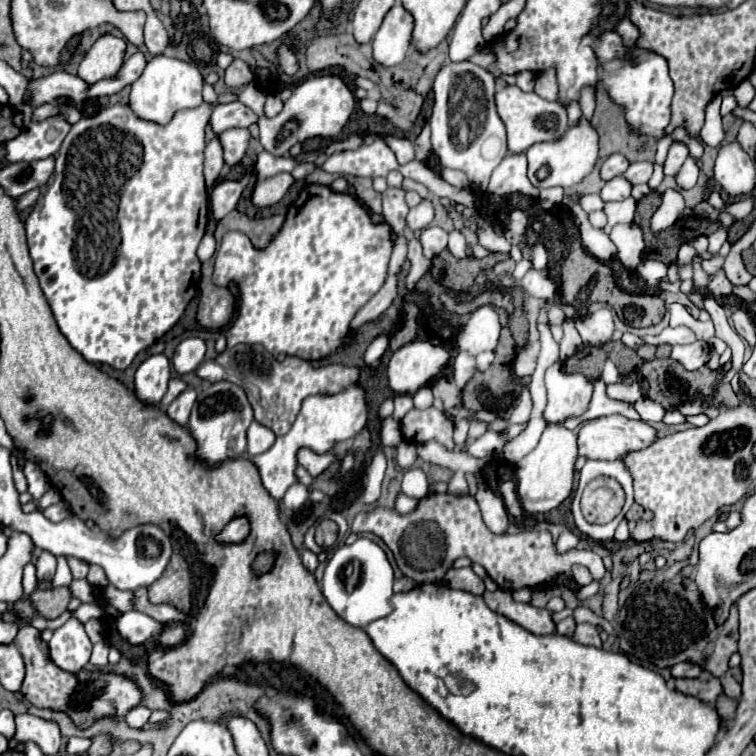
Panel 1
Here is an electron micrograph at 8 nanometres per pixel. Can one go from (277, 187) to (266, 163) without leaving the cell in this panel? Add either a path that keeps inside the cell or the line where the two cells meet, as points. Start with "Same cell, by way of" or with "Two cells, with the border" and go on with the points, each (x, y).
Two cells, with the border (257, 182), (264, 181), (265, 179), (270, 179), (271, 177), (278, 175), (279, 173), (292, 172)

